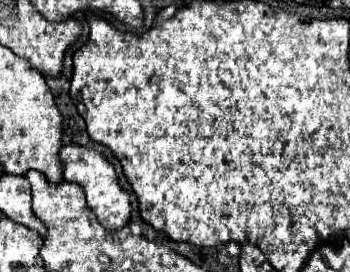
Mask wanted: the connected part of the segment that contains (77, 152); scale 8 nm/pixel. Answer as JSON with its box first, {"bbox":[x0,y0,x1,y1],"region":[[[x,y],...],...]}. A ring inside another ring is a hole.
{"bbox":[59,144,131,230],"region":[[[63,144],[61,152],[59,152],[59,162],[63,166],[63,178],[69,180],[69,182],[77,182],[79,186],[85,188],[89,208],[95,212],[97,220],[107,230],[123,228],[129,222],[129,214],[131,214],[129,196],[119,186],[119,180],[115,176],[115,168],[99,152],[83,148],[83,146],[77,146],[77,144]]]}

